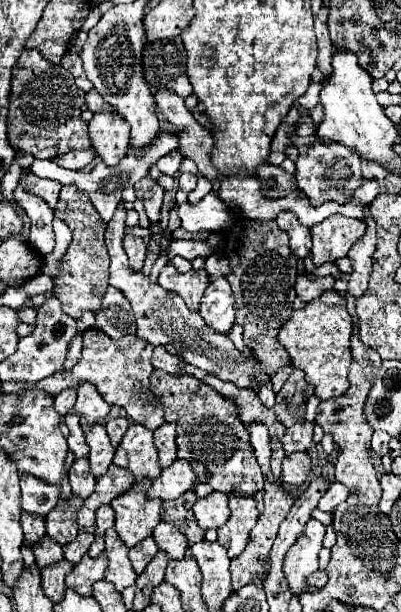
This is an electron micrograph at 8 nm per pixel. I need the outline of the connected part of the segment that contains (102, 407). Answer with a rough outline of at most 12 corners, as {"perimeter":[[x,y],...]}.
{"perimeter":[[91,383],[77,387],[75,411],[83,427],[107,417],[111,405]]}

